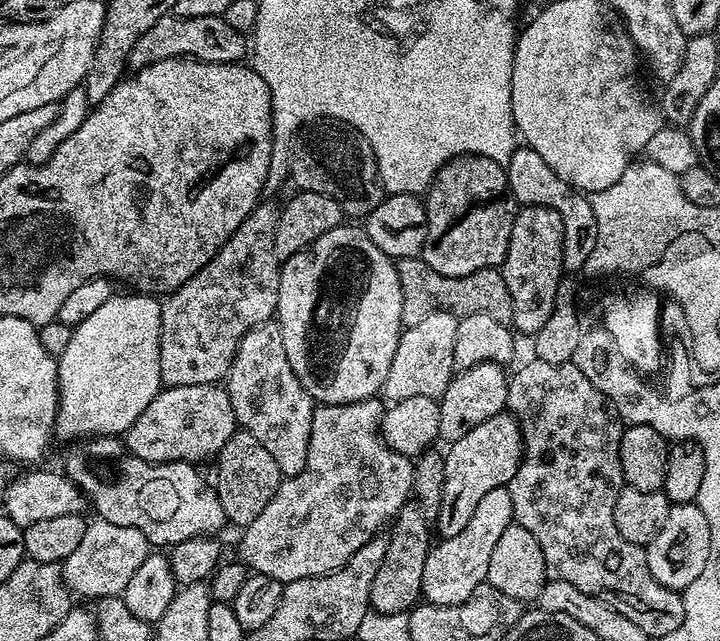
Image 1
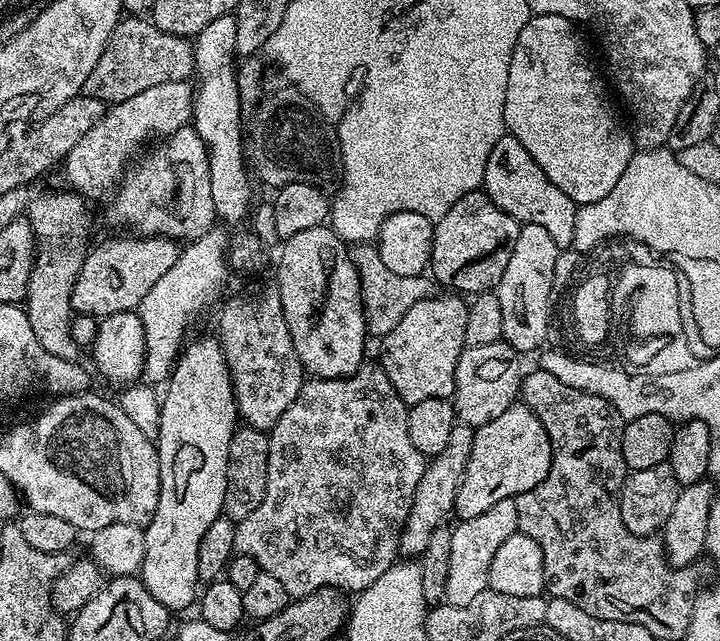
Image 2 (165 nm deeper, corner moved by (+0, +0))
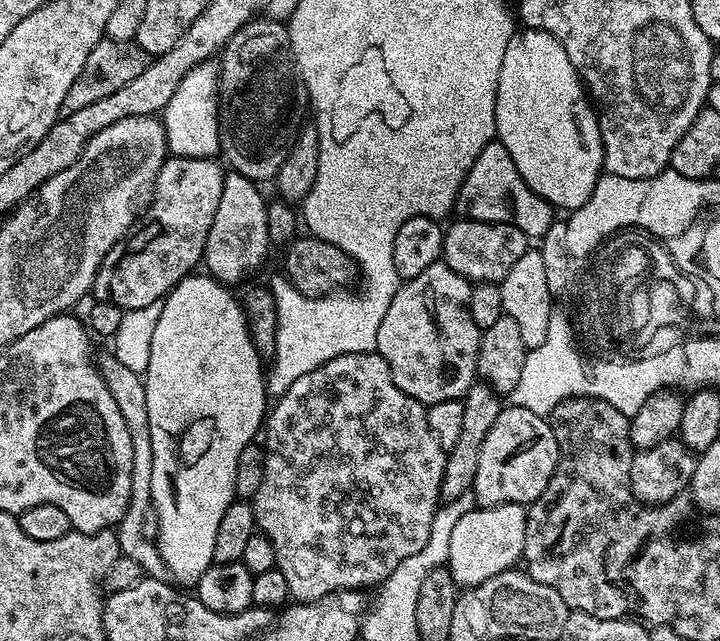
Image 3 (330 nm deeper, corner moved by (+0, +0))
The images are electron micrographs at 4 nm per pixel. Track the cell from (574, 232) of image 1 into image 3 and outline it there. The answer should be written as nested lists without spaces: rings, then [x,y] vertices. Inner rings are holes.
[[[496,140],[483,148],[467,172],[455,211],[469,220],[516,225],[530,240],[540,240],[556,218],[552,205],[526,186],[509,152]]]

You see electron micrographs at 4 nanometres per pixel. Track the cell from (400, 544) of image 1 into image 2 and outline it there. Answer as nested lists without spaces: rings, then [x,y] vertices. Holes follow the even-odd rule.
[[[457,422],[454,430],[450,430],[450,438],[446,441],[442,454],[431,457],[425,463],[424,473],[418,482],[418,490],[414,490],[410,514],[400,535],[401,557],[419,558],[425,555],[431,549],[428,547],[431,546],[436,531],[447,522],[448,515],[453,515],[458,498],[458,486],[464,477],[466,462],[470,462],[470,450],[474,450],[475,433],[476,429],[471,424]]]

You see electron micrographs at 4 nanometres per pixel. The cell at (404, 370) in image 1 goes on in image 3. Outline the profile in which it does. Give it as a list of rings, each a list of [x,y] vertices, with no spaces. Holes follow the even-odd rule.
[[[437,262],[426,266],[418,278],[401,283],[394,294],[394,302],[390,302],[390,310],[386,310],[382,318],[382,326],[378,326],[376,351],[390,366],[390,374],[398,386],[410,398],[419,404],[429,405],[447,400],[458,400],[468,392],[471,384],[477,383],[476,359],[480,349],[482,329],[476,325],[470,314],[470,298],[472,297],[473,283],[462,278],[462,274],[454,274],[450,266]]]

